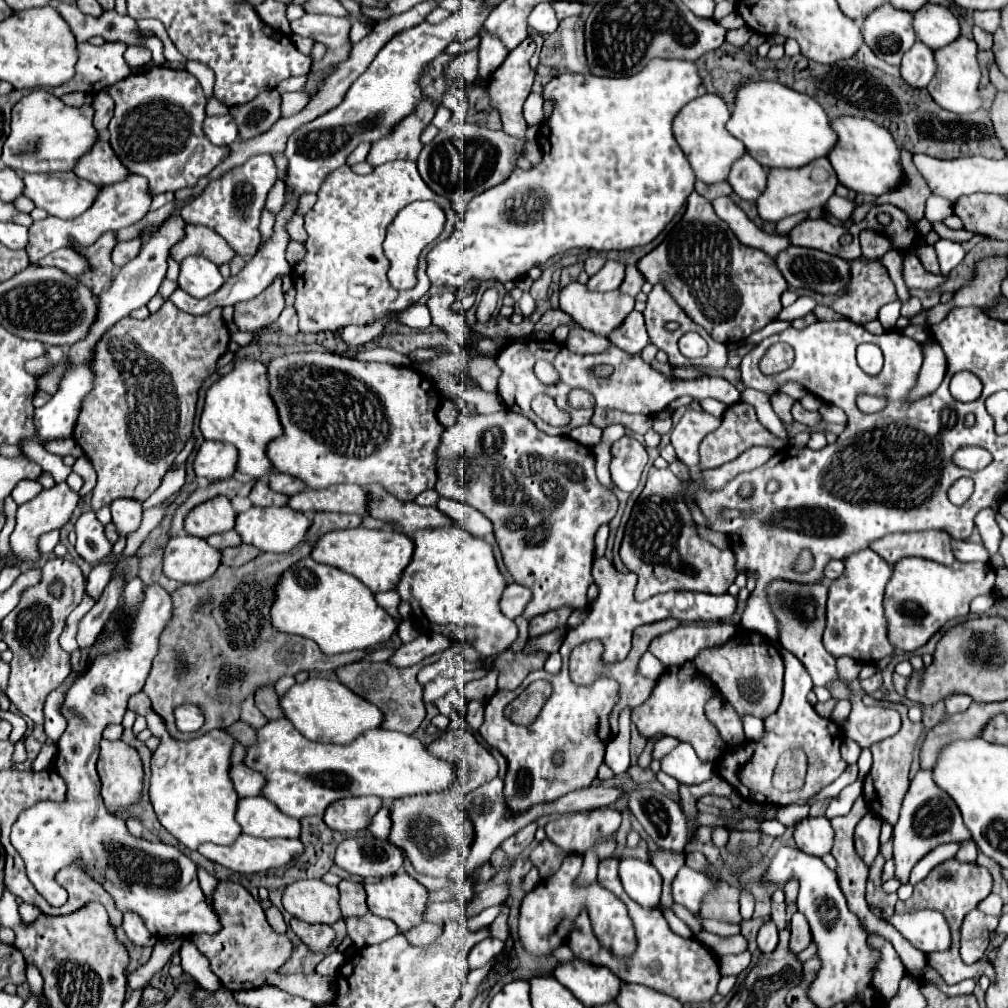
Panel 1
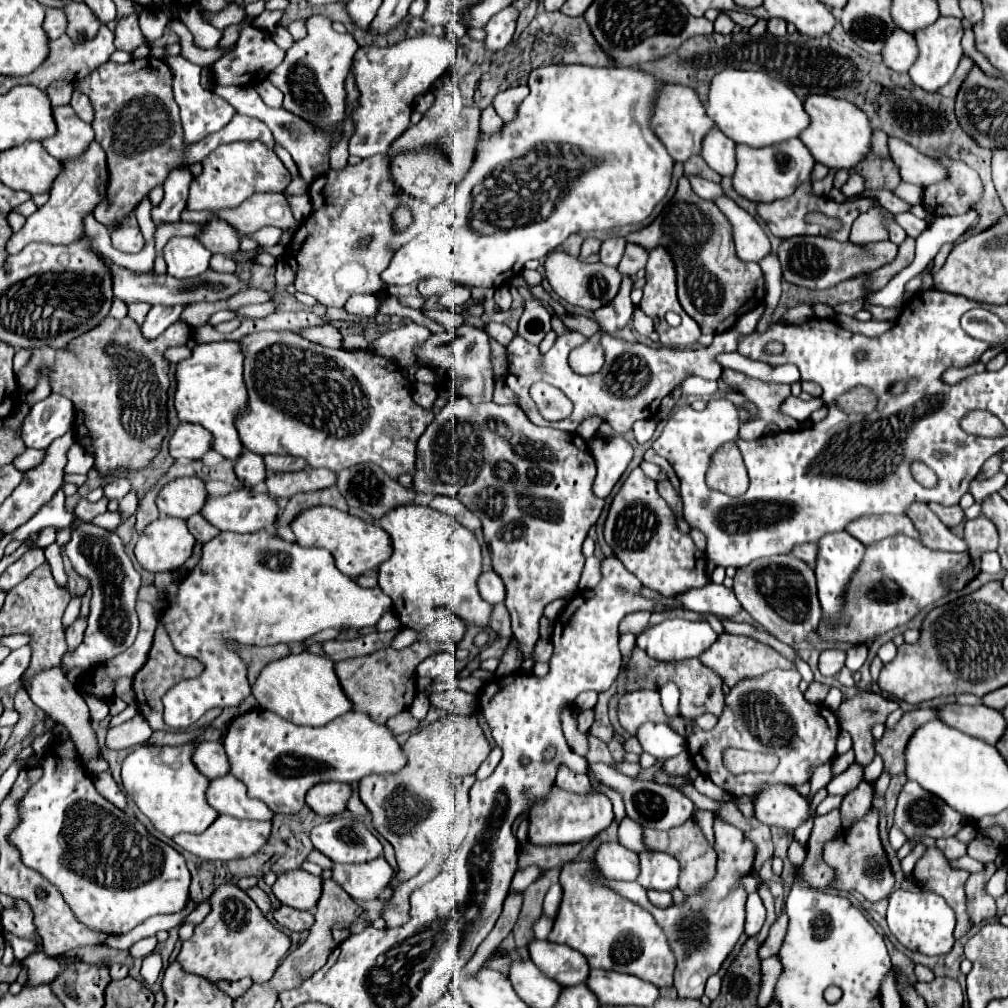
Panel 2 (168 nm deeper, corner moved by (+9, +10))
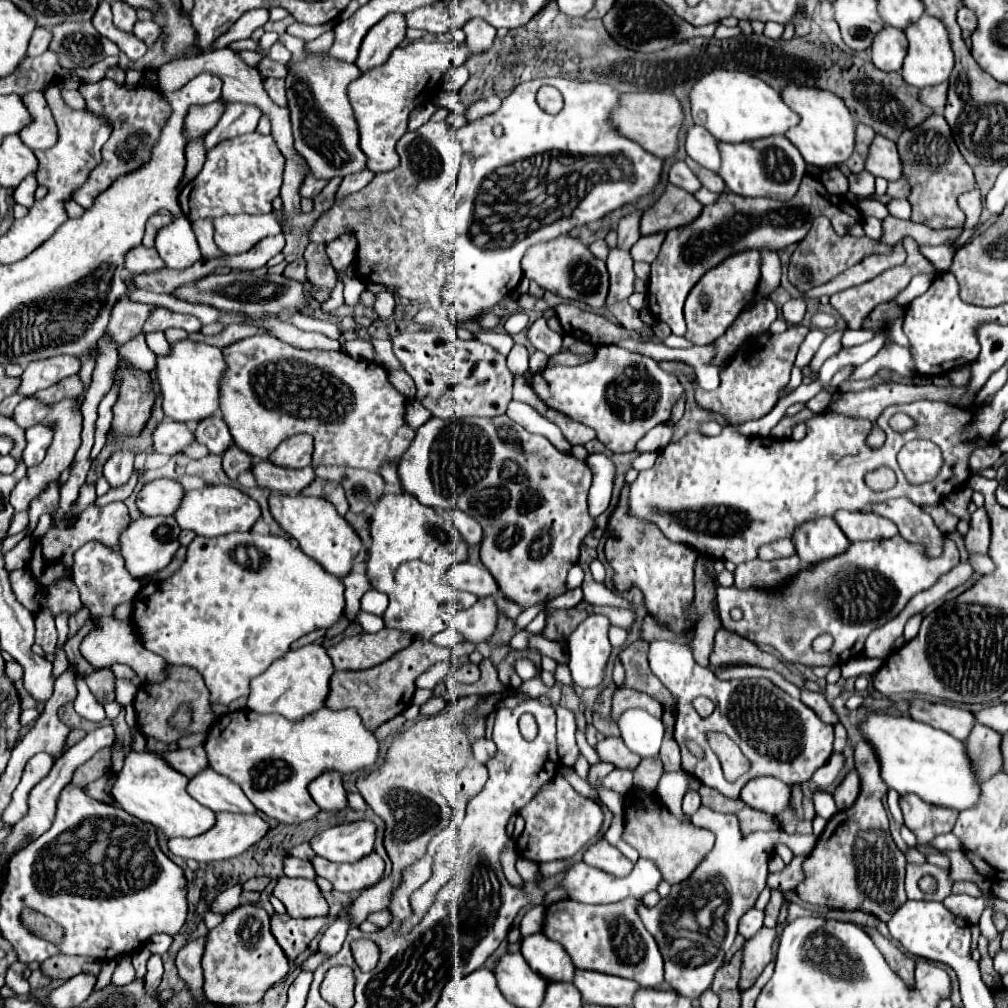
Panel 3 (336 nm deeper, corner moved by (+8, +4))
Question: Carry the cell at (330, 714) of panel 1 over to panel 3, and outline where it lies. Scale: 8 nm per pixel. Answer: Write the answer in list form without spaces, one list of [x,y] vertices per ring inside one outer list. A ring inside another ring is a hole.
[[[306,645],[302,649],[290,649],[258,677],[250,681],[248,709],[256,713],[278,713],[290,721],[298,721],[308,713],[322,709],[330,691],[330,677],[334,673],[332,661],[322,645]]]

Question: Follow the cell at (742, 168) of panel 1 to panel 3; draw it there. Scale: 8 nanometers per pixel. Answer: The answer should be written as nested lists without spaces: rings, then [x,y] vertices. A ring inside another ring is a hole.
[[[698,125],[688,127],[684,147],[688,157],[692,157],[696,163],[700,163],[710,171],[718,171],[718,163],[720,163],[718,141],[704,127]]]

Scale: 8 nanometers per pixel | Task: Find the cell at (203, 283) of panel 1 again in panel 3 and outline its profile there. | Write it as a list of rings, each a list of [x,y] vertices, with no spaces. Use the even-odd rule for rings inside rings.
[[[174,217],[170,225],[158,229],[156,251],[170,269],[188,269],[192,263],[202,259],[192,225],[186,217]]]

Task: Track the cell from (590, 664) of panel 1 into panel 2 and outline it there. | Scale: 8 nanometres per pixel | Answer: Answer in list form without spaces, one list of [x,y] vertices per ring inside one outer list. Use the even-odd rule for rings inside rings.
[[[637,611],[637,613],[629,613],[629,617],[625,617],[621,621],[621,633],[633,633],[633,635],[639,635],[647,625],[649,625],[649,617],[651,613],[649,611]]]

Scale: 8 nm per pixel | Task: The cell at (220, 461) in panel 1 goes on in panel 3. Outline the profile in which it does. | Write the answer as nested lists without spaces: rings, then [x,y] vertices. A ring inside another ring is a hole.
[[[164,419],[162,423],[158,423],[152,433],[154,451],[166,453],[166,455],[180,453],[192,441],[194,441],[194,433],[184,423],[178,423],[172,419]]]

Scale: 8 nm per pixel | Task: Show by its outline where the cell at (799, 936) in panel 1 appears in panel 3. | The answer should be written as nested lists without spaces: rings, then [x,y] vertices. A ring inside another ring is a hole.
[[[762,927],[752,939],[742,947],[742,975],[738,989],[746,991],[754,985],[764,967],[772,961],[772,941],[776,939],[776,929]]]

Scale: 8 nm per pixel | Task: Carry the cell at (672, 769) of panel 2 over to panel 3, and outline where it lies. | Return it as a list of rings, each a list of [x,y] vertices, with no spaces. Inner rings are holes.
[[[666,729],[666,735],[664,735],[662,749],[660,749],[660,759],[664,763],[664,771],[680,769],[680,749],[678,749],[676,741],[670,737],[668,729]]]

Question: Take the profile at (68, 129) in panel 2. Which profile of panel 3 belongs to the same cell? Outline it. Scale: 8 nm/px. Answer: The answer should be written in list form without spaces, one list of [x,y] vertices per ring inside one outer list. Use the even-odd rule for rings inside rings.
[[[30,91],[30,93],[22,95],[22,101],[32,117],[32,121],[18,133],[20,139],[34,151],[52,147],[54,139],[56,139],[56,123],[54,123],[52,111],[46,105],[44,93]]]

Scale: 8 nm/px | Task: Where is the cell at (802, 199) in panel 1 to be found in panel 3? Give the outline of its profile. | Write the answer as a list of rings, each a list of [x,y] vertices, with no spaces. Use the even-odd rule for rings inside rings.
[[[772,135],[762,137],[746,143],[718,143],[722,165],[718,169],[718,175],[726,183],[726,187],[744,197],[770,197],[778,201],[786,201],[792,195],[796,195],[798,185],[806,173],[806,161],[802,159],[800,151],[784,137],[784,135]]]

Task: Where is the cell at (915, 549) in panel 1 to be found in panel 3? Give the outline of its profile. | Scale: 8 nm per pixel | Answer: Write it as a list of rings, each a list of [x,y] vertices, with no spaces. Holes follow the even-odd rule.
[[[836,511],[834,521],[850,541],[878,541],[898,533],[890,519],[864,511]]]

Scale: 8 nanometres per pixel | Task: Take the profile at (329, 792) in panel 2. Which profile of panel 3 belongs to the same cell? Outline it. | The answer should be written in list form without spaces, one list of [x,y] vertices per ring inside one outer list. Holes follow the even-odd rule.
[[[324,771],[308,785],[308,791],[320,809],[340,811],[346,807],[346,791],[342,787],[342,779],[342,771]]]

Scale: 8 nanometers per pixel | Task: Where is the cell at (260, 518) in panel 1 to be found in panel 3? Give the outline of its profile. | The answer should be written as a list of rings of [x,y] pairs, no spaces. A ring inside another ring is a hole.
[[[206,485],[202,489],[186,491],[180,507],[174,513],[174,519],[182,529],[194,531],[196,535],[202,537],[218,537],[234,531],[250,531],[258,517],[260,517],[258,503],[230,485]]]

